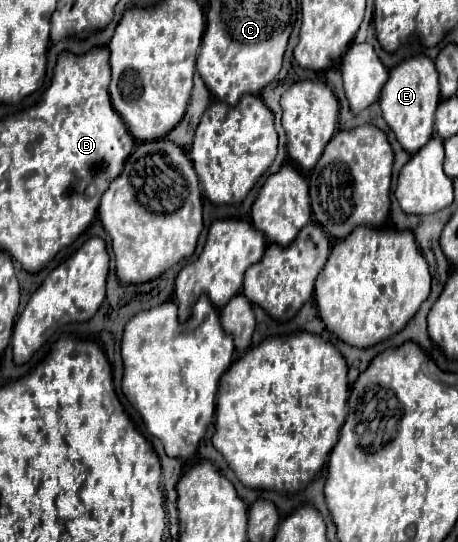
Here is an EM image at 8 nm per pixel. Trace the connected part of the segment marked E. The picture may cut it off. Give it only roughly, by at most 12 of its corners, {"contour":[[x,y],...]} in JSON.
{"contour":[[426,55],[394,67],[380,107],[412,155],[434,135],[438,71]]}

